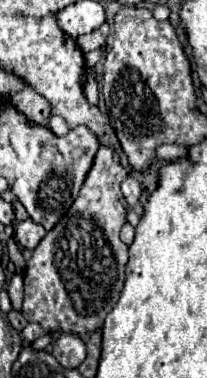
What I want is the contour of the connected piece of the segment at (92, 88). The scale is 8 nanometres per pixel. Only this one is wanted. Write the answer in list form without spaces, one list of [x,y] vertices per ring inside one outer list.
[[[90,68],[88,70],[88,80],[86,80],[86,86],[84,86],[84,96],[90,104],[98,106],[98,84],[96,84],[96,78],[94,78],[94,70]]]

